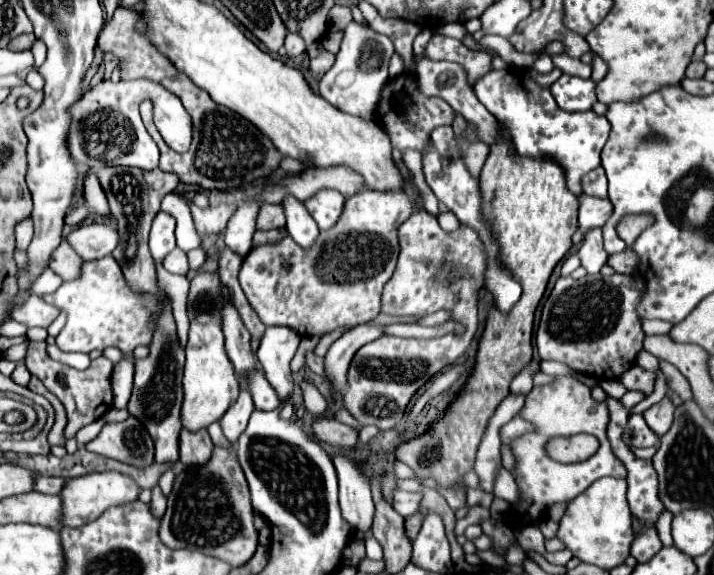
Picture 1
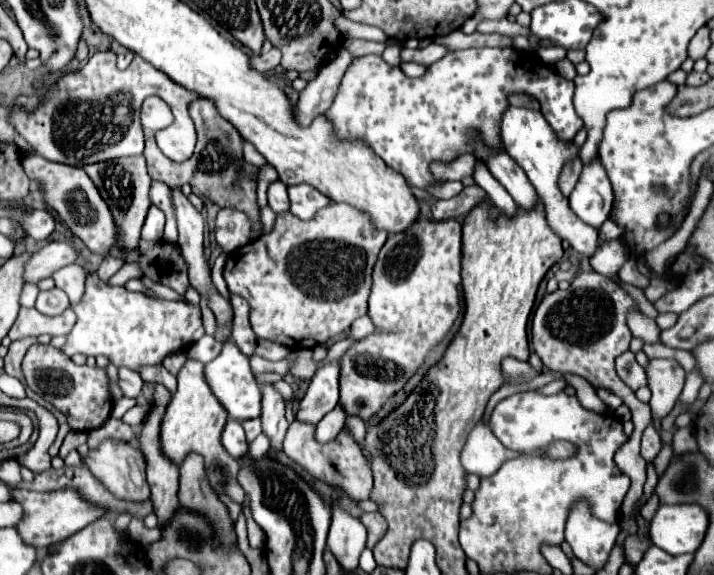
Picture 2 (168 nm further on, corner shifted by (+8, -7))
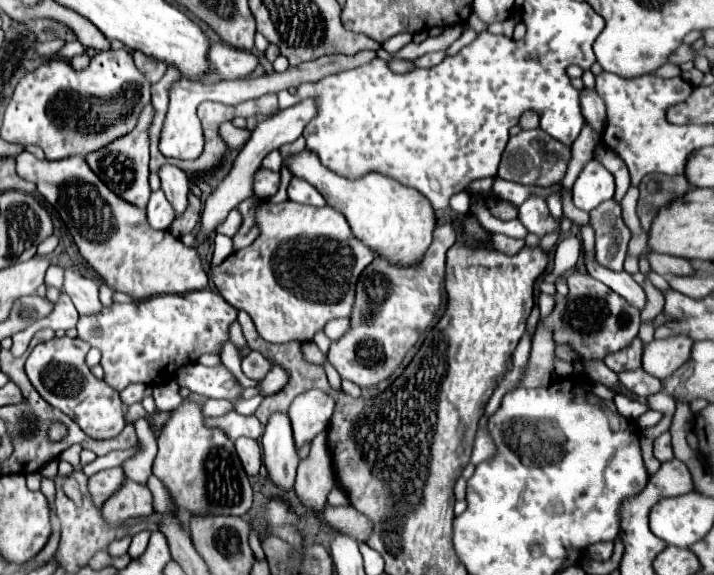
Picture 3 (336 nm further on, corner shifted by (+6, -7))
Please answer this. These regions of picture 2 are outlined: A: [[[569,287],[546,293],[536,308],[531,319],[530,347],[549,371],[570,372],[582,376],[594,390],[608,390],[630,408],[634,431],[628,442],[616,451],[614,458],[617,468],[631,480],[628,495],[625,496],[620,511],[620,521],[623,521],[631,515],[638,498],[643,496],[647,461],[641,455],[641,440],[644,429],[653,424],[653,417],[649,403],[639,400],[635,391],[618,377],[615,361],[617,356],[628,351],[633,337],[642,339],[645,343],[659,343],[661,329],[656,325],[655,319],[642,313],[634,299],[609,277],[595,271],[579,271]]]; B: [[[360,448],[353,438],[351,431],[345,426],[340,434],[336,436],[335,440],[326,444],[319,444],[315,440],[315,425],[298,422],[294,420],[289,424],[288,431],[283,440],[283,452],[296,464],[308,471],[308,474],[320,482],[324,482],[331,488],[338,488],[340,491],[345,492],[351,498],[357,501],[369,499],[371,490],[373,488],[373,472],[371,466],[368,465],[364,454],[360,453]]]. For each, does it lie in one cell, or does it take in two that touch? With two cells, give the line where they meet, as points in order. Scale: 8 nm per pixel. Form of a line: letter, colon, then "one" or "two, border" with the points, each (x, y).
A: two, border (636, 307), (629, 308), (625, 316), (627, 328), (633, 336)
B: one

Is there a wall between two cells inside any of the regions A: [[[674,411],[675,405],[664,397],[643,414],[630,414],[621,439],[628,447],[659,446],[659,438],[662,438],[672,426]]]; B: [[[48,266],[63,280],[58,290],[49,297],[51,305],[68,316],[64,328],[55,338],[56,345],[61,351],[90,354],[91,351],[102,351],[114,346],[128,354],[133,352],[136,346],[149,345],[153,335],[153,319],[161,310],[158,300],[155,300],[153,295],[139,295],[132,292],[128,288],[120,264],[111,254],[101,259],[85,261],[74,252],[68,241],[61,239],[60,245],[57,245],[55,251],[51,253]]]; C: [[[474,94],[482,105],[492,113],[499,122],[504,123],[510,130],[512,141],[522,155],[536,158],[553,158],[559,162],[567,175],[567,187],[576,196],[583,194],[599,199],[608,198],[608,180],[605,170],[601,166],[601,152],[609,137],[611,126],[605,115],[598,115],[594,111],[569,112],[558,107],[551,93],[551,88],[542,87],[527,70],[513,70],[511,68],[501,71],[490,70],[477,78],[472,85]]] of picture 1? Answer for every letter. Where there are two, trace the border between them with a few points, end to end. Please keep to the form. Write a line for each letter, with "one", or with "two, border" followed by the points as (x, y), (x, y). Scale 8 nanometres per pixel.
A: two, border (643, 414), (645, 423), (658, 438)
B: two, border (82, 260), (79, 275), (63, 281)
C: two, border (600, 166), (598, 165), (590, 170), (581, 179), (584, 193)

